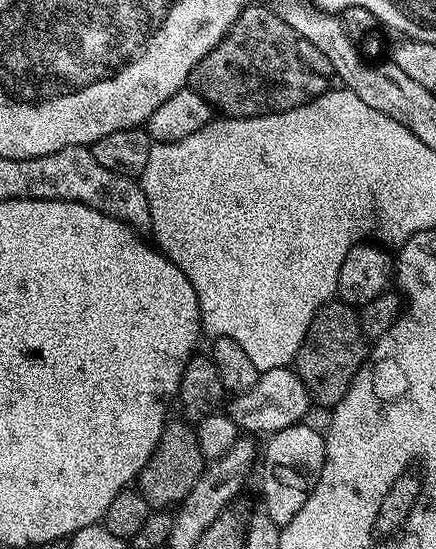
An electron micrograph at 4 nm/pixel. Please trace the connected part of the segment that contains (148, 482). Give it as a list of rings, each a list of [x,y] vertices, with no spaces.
[[[166,422],[163,433],[159,437],[159,445],[155,445],[155,453],[143,465],[141,474],[135,480],[136,490],[153,509],[169,509],[180,504],[181,500],[191,493],[195,481],[204,473],[207,466],[205,454],[199,449],[197,432],[185,423]]]

